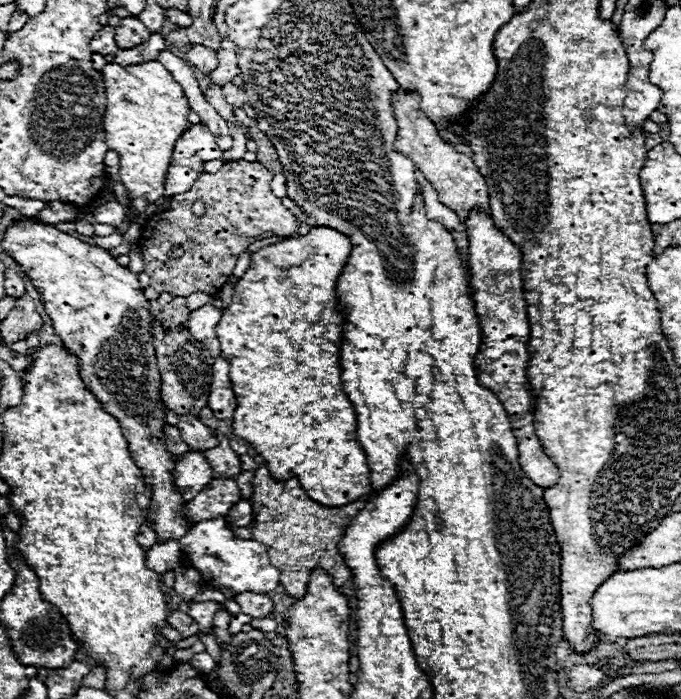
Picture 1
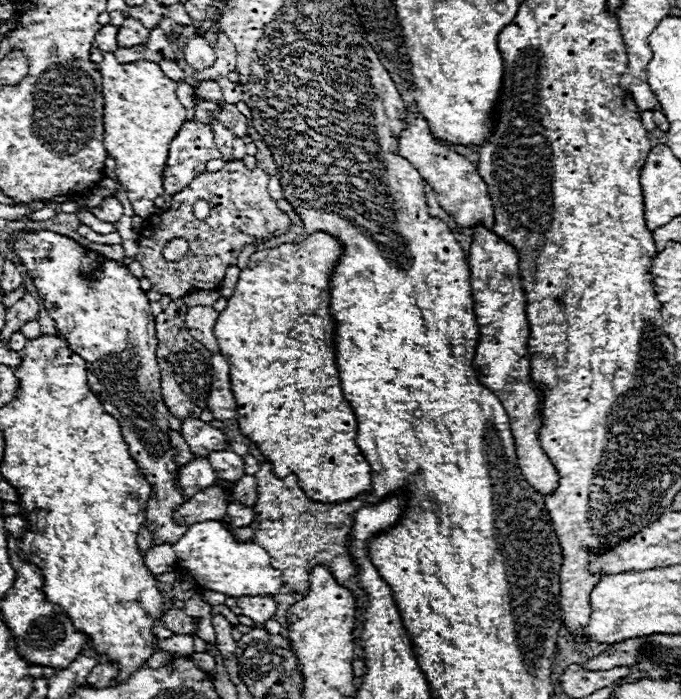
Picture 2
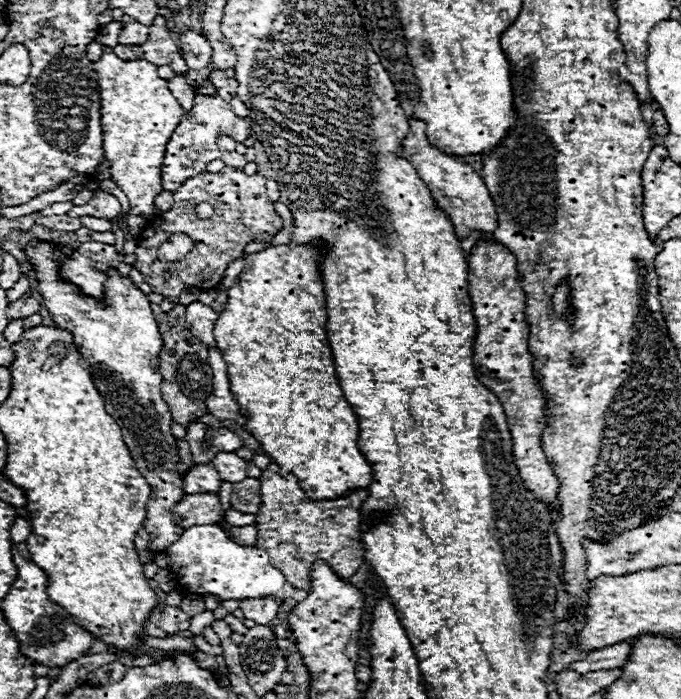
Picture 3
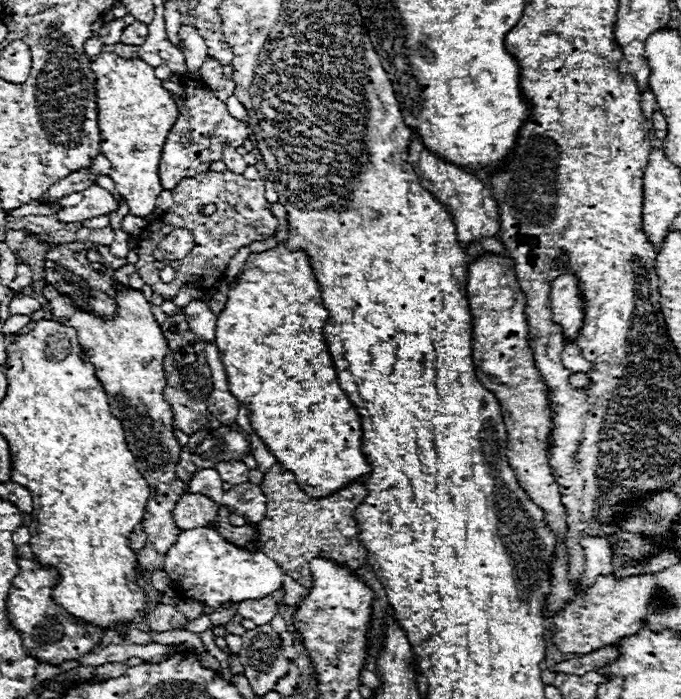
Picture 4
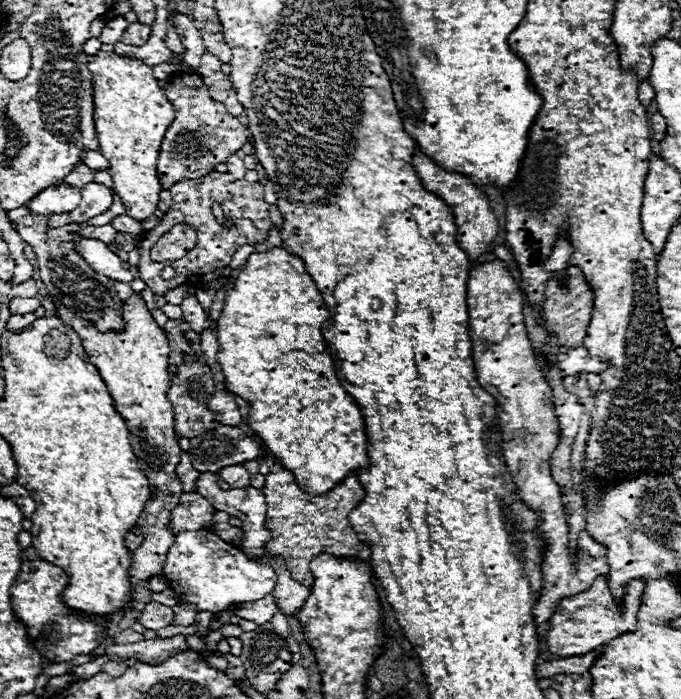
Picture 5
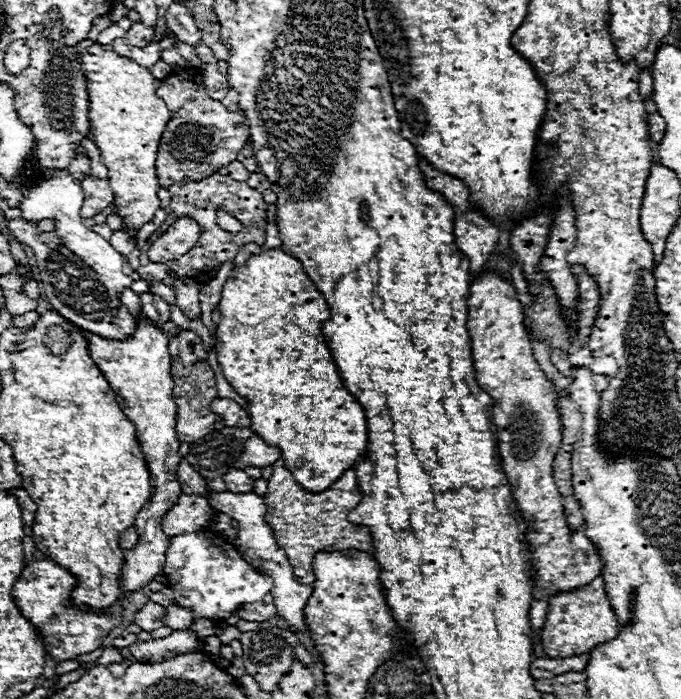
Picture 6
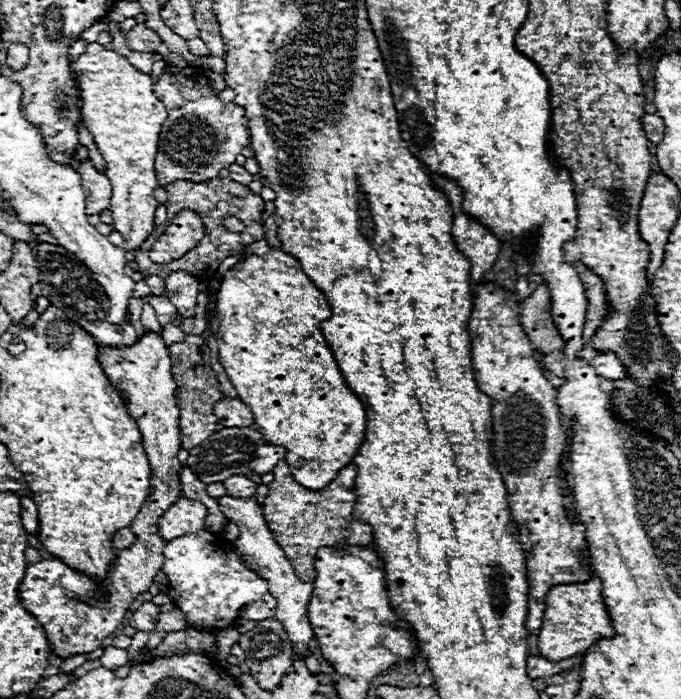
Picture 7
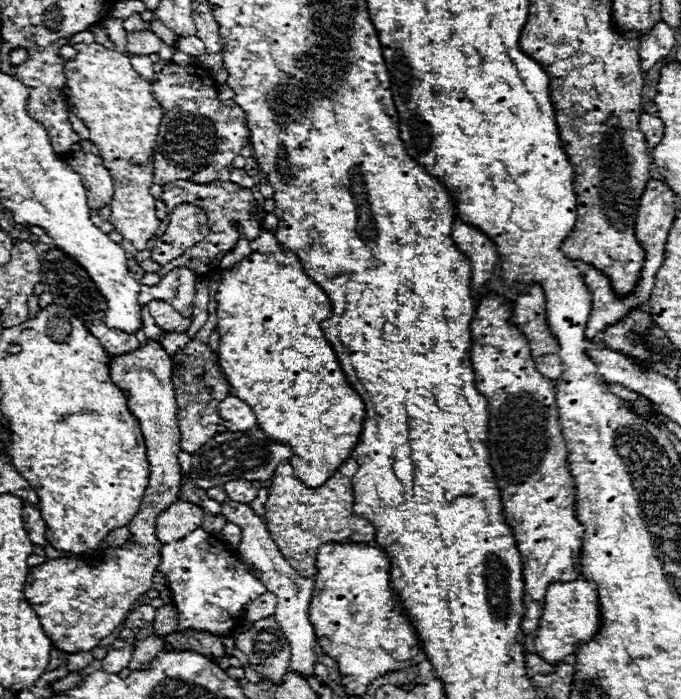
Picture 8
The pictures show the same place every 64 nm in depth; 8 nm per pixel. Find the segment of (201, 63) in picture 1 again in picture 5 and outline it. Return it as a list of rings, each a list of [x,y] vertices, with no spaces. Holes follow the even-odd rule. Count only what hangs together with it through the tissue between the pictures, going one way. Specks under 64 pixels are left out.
[[[176,14],[174,18],[174,24],[176,24],[176,32],[184,44],[184,66],[186,66],[186,72],[196,72],[198,66],[200,66],[200,58],[206,50],[204,46],[204,40],[202,40],[202,34],[200,30],[194,26],[194,22],[184,16],[184,14]]]

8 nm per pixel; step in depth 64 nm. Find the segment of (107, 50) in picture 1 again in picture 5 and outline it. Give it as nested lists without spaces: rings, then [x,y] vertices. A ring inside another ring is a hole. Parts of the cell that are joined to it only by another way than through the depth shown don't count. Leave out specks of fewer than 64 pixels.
[[[118,16],[118,18],[110,20],[110,22],[106,22],[106,26],[102,28],[98,40],[100,40],[102,44],[116,44],[116,42],[120,40],[120,36],[124,34],[126,28],[128,28],[128,22],[126,22],[122,16]]]

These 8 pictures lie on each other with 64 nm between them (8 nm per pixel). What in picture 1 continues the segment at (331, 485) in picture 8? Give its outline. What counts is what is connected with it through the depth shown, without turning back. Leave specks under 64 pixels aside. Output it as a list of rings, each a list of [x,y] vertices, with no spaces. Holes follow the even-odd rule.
[[[260,466],[254,472],[250,498],[254,510],[254,520],[250,524],[252,538],[268,546],[270,562],[280,570],[280,586],[288,596],[302,598],[308,588],[308,578],[316,568],[322,568],[332,578],[336,588],[350,580],[352,572],[344,564],[344,558],[338,554],[336,546],[346,534],[346,528],[352,522],[352,518],[358,514],[358,510],[364,508],[364,502],[366,500],[356,500],[348,506],[328,508],[308,498],[306,490],[300,488],[300,482],[296,478],[276,482],[270,478],[266,466]]]

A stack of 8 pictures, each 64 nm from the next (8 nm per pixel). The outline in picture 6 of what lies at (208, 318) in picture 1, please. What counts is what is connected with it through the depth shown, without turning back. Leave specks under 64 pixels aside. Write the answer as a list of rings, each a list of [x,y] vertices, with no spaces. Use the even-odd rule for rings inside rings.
[[[182,278],[174,284],[174,290],[176,290],[176,306],[184,312],[184,316],[190,320],[200,318],[202,316],[202,310],[198,304],[200,286],[192,278]]]

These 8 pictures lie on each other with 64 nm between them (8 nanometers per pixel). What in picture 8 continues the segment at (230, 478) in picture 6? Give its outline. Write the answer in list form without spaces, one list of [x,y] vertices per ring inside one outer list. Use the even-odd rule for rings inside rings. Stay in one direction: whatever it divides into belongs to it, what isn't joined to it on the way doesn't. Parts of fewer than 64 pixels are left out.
[[[232,480],[232,482],[224,484],[224,490],[226,490],[228,498],[232,498],[236,502],[252,502],[256,498],[256,488],[252,486],[252,482]]]

